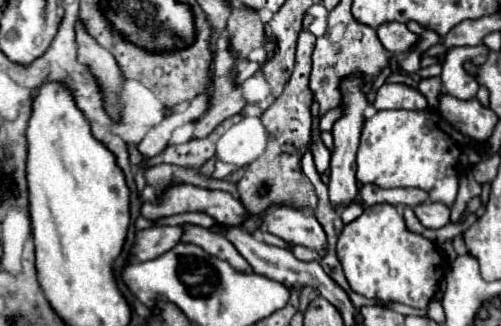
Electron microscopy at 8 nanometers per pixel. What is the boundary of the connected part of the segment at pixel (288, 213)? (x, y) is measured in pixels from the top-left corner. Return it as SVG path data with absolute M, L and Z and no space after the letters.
M275 206L263 214L263 222L275 236L283 238L293 246L305 246L315 250L321 258L327 252L327 236L317 218L305 210L293 206Z

